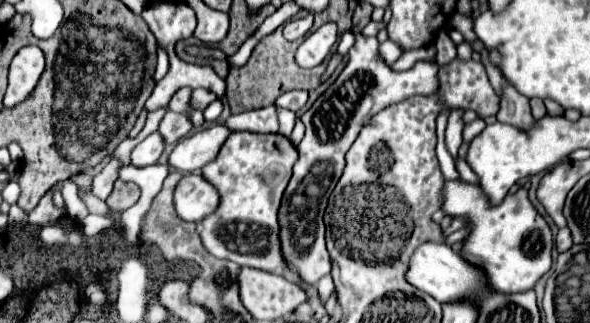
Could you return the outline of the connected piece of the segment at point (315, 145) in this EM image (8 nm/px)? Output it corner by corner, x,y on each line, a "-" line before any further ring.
361,31
354,32
354,46
348,52
348,62
340,76
332,86
312,104
310,110
302,114
302,122
306,122
306,134
298,144
300,158
294,164
294,174
284,190
278,222
280,222
280,248
284,260
290,268
296,268
298,276
306,284
316,284
322,276
330,274
330,254
324,242
324,222
322,214
328,202
334,184
344,168
344,154
350,144
356,140
362,124
370,120
382,108
404,100
414,94
434,94
438,90
438,64
434,60
416,62
406,72
394,72
390,66
382,64
378,56
378,40
376,37
365,37

